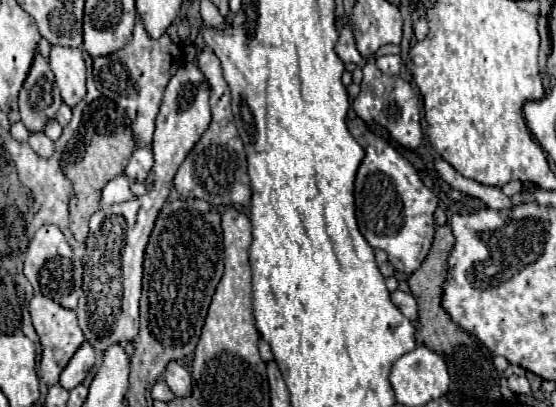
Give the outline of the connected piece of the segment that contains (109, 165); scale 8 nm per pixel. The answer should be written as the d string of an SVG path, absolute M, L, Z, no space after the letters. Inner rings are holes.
M87 108L83 110L83 118L81 124L77 128L77 134L67 142L65 150L63 150L63 158L61 158L61 170L63 174L71 180L73 184L73 198L69 202L69 214L71 214L71 232L75 236L77 242L85 242L87 232L89 232L89 218L91 214L99 208L99 200L101 200L101 190L103 186L113 180L115 176L123 174L131 152L135 150L135 140L129 128L109 134L107 130L113 130L115 122L109 120L109 116L99 116L99 114L87 114ZM85 130L103 130L103 134L93 134L93 136L85 136Z

